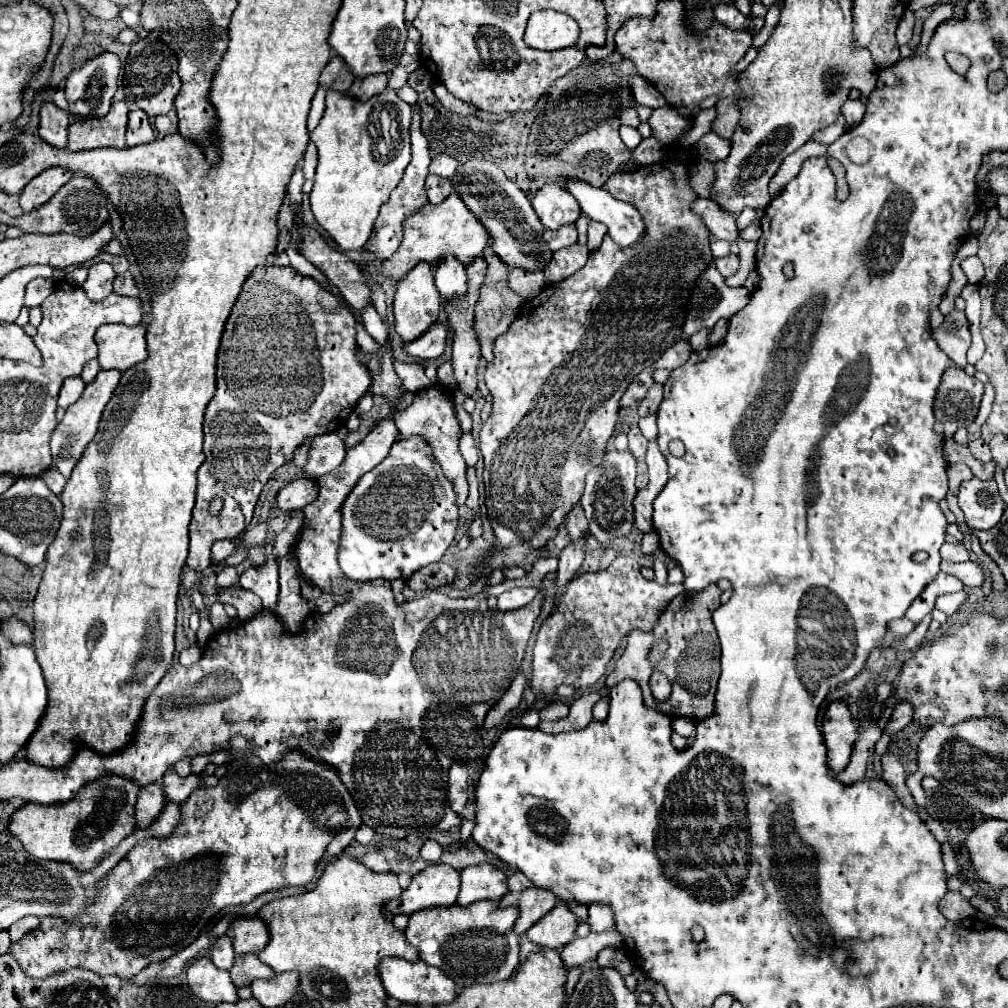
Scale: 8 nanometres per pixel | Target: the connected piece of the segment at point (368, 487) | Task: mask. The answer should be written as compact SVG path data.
M411 436L397 440L391 446L389 456L371 472L363 474L363 478L359 478L355 488L341 504L341 518L343 528L337 562L343 576L355 582L369 582L375 578L409 578L415 570L441 560L445 550L453 544L459 524L457 492L453 488L453 482L443 474L441 466L437 464L429 442L425 442L421 436Z

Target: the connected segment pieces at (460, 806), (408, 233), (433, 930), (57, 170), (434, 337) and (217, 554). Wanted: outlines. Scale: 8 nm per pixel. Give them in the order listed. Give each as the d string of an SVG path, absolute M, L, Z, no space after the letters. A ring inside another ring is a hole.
M453 762L449 770L449 802L451 808L461 814L469 800L469 768L465 764Z
M453 192L441 204L429 204L429 206L425 206L425 210L421 214L413 214L413 218L409 218L409 222L405 222L401 246L397 248L397 252L391 258L387 258L381 264L379 272L387 274L393 280L399 280L409 272L409 268L417 266L419 262L437 264L437 260L445 254L453 254L463 264L469 264L475 256L483 254L483 248L487 242L489 242L487 228L465 206L461 196L457 192Z
M481 900L469 906L437 906L413 912L405 938L419 950L419 958L443 970L457 988L505 980L519 964L519 936L513 932L517 906L499 908L497 902Z
M53 166L43 170L37 178L33 178L21 192L21 208L23 212L31 212L45 204L63 184L67 184L73 178L73 172L69 172L63 166Z
M435 322L435 326L431 326L417 340L405 344L405 352L417 360L435 360L445 350L445 338L447 338L445 326L441 322Z
M219 540L212 546L213 563L221 562L234 553L238 543L234 540Z

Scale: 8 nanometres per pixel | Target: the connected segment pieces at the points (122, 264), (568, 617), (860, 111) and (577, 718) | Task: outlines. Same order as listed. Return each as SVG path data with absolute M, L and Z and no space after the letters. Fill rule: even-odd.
M103 252L99 258L105 260L105 262L109 262L117 274L125 274L125 270L129 268L129 260L125 256L113 256L109 252Z
M617 556L607 570L583 572L577 578L573 578L567 586L565 598L561 598L559 606L541 624L537 632L537 640L533 648L533 678L531 678L531 686L537 698L541 698L541 694L551 698L561 684L573 686L575 690L587 690L593 684L597 684L605 676L605 668L613 658L617 646L621 644L621 638L635 628L651 632L657 622L657 614L661 614L661 610L665 610L665 606L683 590L685 590L683 584L659 586L657 582L645 580L641 576L639 562L629 556Z
M848 99L840 109L841 113L845 117L848 126L858 124L862 120L865 110L865 104L862 103L859 99Z
M595 690L595 692L587 692L583 694L581 698L577 698L571 706L569 706L569 716L567 718L561 718L561 720L555 720L555 722L539 722L539 728L543 732L551 732L551 734L557 734L557 732L571 732L571 730L581 730L585 728L593 716L591 716L591 708L593 704L601 698L601 694Z

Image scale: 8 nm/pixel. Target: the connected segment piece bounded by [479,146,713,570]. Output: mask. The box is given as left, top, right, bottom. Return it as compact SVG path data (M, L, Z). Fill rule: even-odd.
M669 146L667 148L667 158L663 162L651 164L647 172L613 174L607 180L605 188L609 190L609 194L613 198L625 200L625 202L633 204L639 210L639 214L641 214L641 218L645 222L645 234L641 236L641 242L623 248L623 246L617 246L617 242L613 242L613 238L607 234L603 238L601 246L589 254L589 260L581 270L577 270L573 276L569 276L569 278L565 278L561 282L551 284L555 290L545 288L535 298L525 300L521 310L519 310L519 316L509 326L509 330L495 340L495 350L493 350L495 360L485 370L485 382L487 382L489 392L493 394L493 412L487 418L487 422L483 424L481 434L479 434L479 448L481 448L483 458L485 458L485 470L483 470L483 484L485 484L485 498L487 498L485 506L487 506L487 516L489 516L493 534L495 534L495 542L493 542L493 550L489 550L489 556L483 560L481 568L505 570L505 568L511 568L511 566L521 566L521 562L531 552L543 548L549 540L553 540L557 536L557 530L559 530L561 522L565 520L567 512L575 504L579 504L579 498L581 498L583 488L585 488L585 474L591 468L599 466L601 460L603 460L605 446L607 446L609 438L615 432L615 424L617 424L619 410L621 410L619 400L621 400L623 392L633 382L633 378L643 368L649 368L663 354L663 350L669 348L675 342L675 338L681 334L681 326L685 322L685 312L689 310L689 302L691 302L691 288L697 284L697 278L703 274L703 270L709 268L711 262L713 262L711 248L709 248L711 232L705 226L705 222L701 220L701 216L695 214L693 208L691 208L693 202L699 198L695 194L695 190L691 188L691 184L689 184L689 168L693 166L695 160L685 160L685 154L691 154L691 150L687 150L683 146ZM623 324L627 324L627 340L623 340Z

